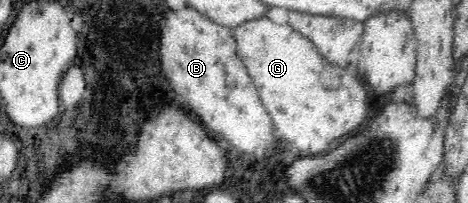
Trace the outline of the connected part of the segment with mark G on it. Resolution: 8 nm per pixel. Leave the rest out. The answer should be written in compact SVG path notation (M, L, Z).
M265 16L245 21L232 28L232 32L237 42L237 54L245 64L247 73L259 92L261 102L273 117L277 133L285 137L289 143L293 143L297 149L313 155L327 153L339 143L339 139L343 141L345 137L357 133L363 125L371 121L374 115L371 115L373 111L369 105L367 91L355 79L355 74L351 75L351 72L323 57L309 38L295 31L288 23L280 25Z

